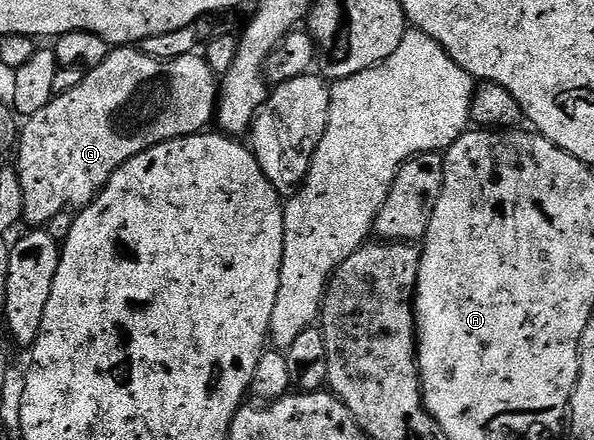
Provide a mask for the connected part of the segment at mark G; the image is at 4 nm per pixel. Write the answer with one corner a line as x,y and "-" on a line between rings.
120,45
109,50
108,56
85,75
88,76
81,83
73,82
64,89
69,91
61,90
41,111
27,116
25,123
28,124
18,135
18,170
24,190
22,219
36,229
63,216
60,214
67,207
87,207
100,188
108,184
108,178
138,153
171,139
201,134
218,111
218,76
199,54
180,55
177,59
151,59
135,46

